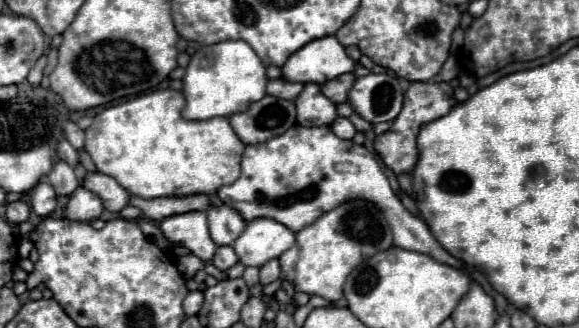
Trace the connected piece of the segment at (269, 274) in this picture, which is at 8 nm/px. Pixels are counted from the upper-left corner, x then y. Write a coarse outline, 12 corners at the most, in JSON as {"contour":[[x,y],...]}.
{"contour":[[278,259],[260,267],[260,283],[276,281],[280,277]]}

